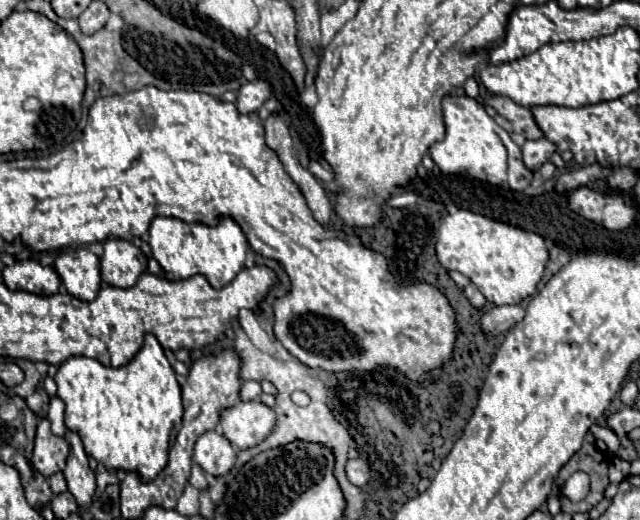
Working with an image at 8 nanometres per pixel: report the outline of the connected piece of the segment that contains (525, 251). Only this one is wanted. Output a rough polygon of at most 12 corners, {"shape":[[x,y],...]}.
{"shape":[[467,209],[441,219],[435,251],[495,305],[531,297],[541,235]]}

